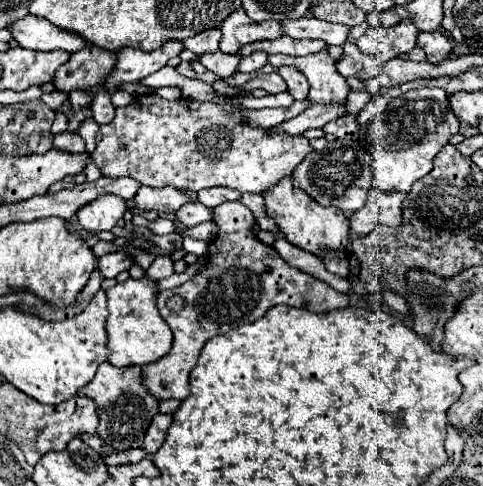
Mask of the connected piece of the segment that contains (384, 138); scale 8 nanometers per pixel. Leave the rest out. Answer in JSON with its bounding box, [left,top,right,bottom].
[360,88,460,192]

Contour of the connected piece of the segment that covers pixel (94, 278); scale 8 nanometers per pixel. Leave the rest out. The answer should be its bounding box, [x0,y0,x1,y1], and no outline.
[76,270,102,304]

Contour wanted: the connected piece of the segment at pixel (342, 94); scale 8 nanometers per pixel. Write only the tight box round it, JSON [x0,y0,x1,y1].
[268,50,350,104]

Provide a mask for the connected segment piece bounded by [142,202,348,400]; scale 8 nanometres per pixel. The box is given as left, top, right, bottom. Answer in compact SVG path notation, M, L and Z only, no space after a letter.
M226 202L212 208L212 222L218 226L218 234L208 244L204 266L188 282L178 288L172 288L172 294L178 294L186 300L186 308L178 314L168 312L168 290L158 294L156 304L160 316L170 324L174 332L174 346L158 362L142 366L142 372L144 386L160 400L184 400L190 394L188 374L194 368L202 346L216 334L230 332L232 328L262 318L276 304L306 308L316 314L326 314L348 306L346 294L340 294L326 282L298 268L292 268L278 256L272 246L262 244L252 230L256 218L242 202Z

